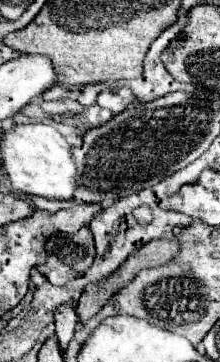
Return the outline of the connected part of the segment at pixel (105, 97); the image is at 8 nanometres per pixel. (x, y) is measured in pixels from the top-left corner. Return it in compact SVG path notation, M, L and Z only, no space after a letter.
M106 88L106 90L102 90L102 92L98 94L98 100L96 100L98 106L108 108L108 110L112 110L114 114L122 112L130 102L134 102L134 96L132 96L130 88L118 88L118 90L108 90L108 88Z

